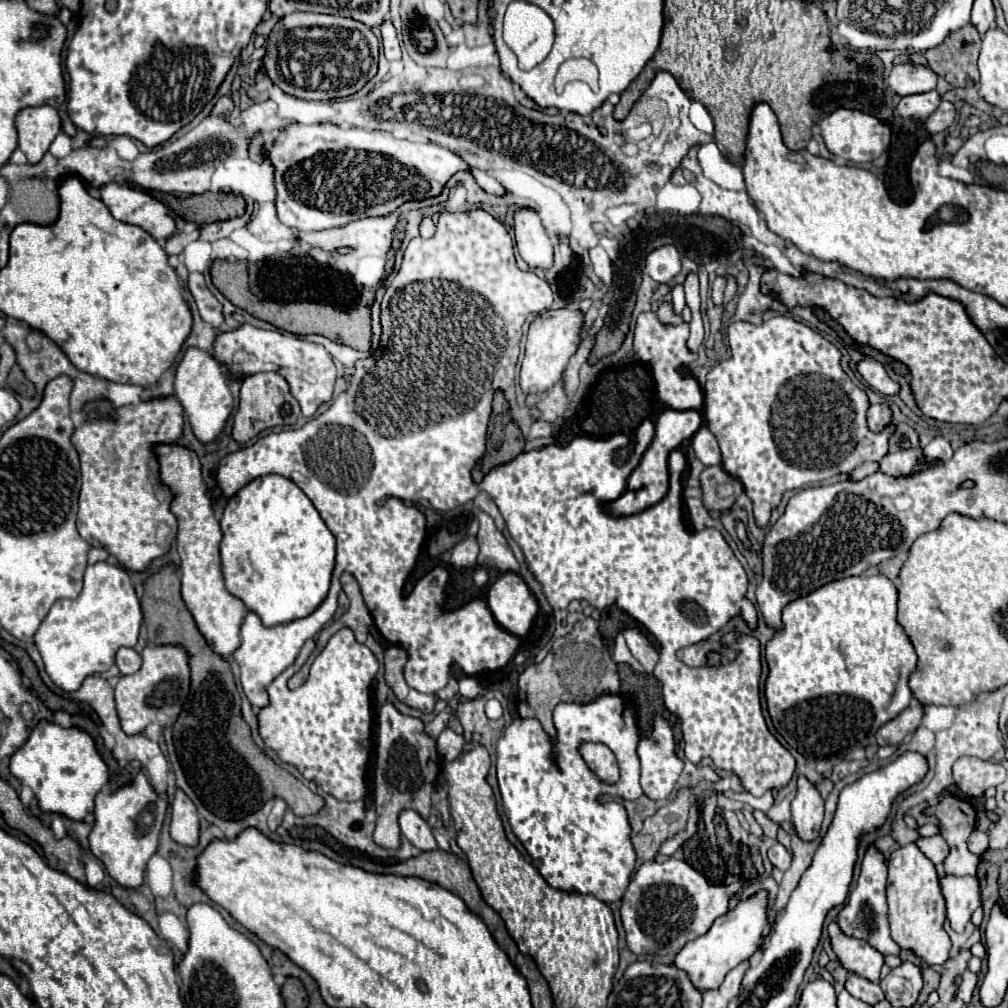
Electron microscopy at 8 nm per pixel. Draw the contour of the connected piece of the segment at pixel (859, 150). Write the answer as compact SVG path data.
M836 108L828 118L820 122L822 138L828 146L828 150L836 156L842 156L852 162L872 162L876 160L891 142L891 131L886 122L878 120L876 116L864 112L864 110L848 110L848 108Z

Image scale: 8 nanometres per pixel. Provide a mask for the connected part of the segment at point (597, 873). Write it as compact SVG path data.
M602 694L588 704L576 702L560 702L554 712L554 726L558 730L558 740L552 742L550 736L542 730L536 718L516 718L506 728L504 738L498 740L496 746L496 772L498 772L498 786L502 794L502 806L510 820L512 832L516 838L526 846L532 864L544 876L544 880L562 892L578 892L578 894L594 894L598 900L610 904L624 896L630 874L634 870L634 848L630 842L632 826L628 822L626 808L618 802L600 802L602 794L612 794L616 790L614 784L602 782L584 762L580 748L584 742L600 742L606 744L620 768L620 780L626 782L626 790L640 790L640 758L638 758L638 744L642 740L636 710L632 702L624 694Z

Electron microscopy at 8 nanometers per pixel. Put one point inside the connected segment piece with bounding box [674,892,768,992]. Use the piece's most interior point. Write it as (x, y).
(734, 937)

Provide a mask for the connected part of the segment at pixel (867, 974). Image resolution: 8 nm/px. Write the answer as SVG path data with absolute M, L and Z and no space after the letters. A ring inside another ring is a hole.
M834 920L828 924L828 936L832 950L844 970L878 982L880 968L884 964L884 956L880 956L880 952L876 952L866 940L844 936L844 932L838 928Z

